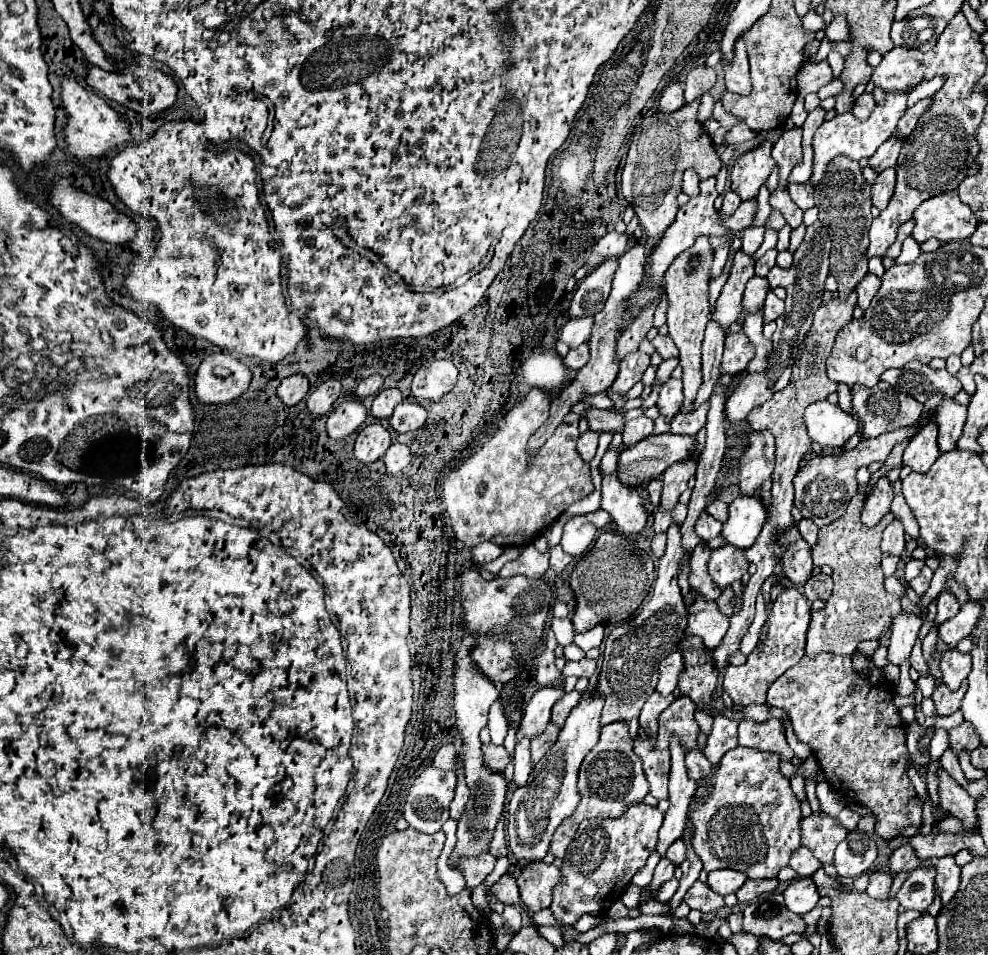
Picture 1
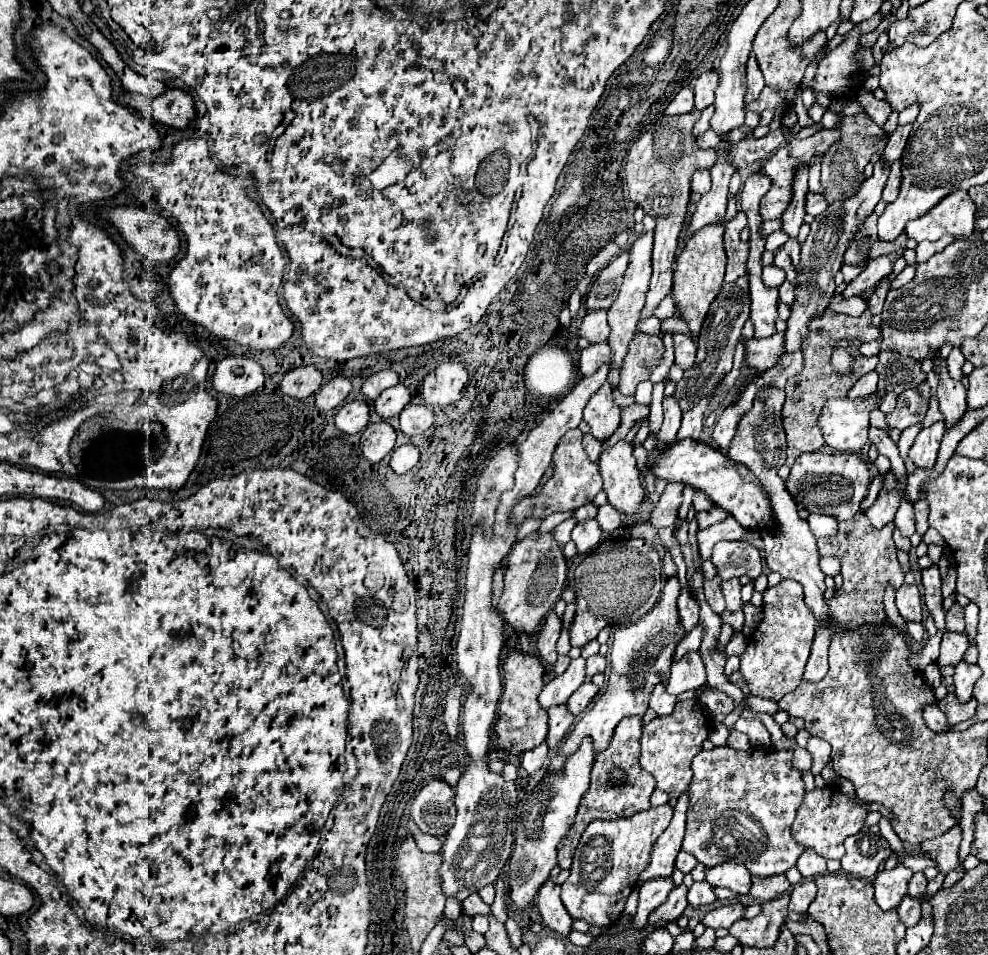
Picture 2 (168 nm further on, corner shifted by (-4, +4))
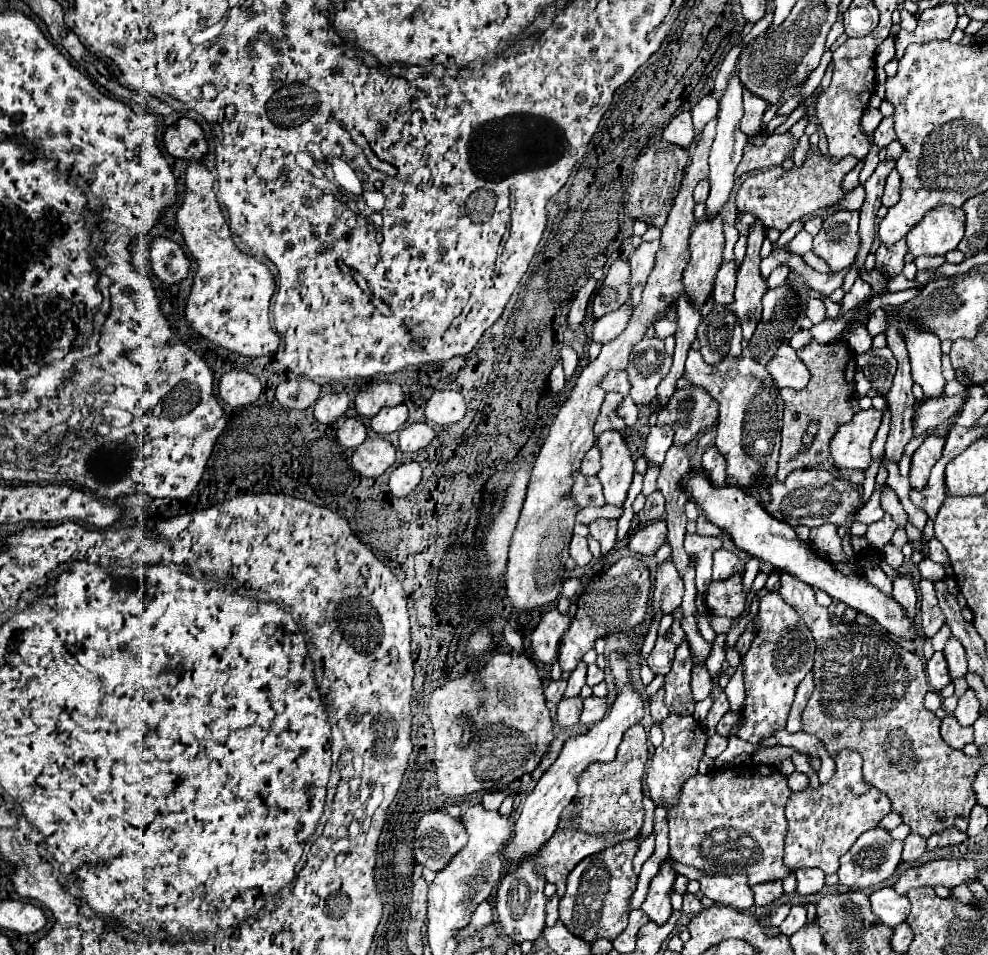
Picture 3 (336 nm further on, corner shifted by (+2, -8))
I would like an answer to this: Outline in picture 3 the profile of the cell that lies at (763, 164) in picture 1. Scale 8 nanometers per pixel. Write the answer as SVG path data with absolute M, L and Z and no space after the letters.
M756 219L756 225L750 229L748 235L748 251L742 261L736 285L736 299L734 299L734 313L742 321L742 333L748 341L760 321L762 315L762 295L768 291L766 281L760 277L760 247L764 241L764 227Z

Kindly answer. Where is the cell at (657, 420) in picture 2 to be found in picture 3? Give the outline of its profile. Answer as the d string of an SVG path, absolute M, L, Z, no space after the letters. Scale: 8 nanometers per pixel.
M648 467L648 473L646 473L646 477L644 477L644 489L642 489L644 495L652 495L654 491L658 491L656 477L658 477L658 467L656 467L656 469L654 469L654 467Z

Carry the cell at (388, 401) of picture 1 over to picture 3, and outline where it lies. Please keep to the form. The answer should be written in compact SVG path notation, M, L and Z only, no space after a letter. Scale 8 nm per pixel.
M396 405L396 407L384 407L376 417L372 417L370 425L376 433L386 435L386 433L394 433L398 431L408 419L408 409L406 405Z

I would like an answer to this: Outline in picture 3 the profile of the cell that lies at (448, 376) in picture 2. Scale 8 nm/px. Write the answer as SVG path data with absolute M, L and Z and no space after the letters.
M438 391L426 403L426 423L428 425L452 425L466 415L458 391Z

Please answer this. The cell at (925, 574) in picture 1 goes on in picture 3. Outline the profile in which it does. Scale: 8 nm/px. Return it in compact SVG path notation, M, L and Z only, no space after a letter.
M928 579L920 581L920 617L922 617L922 627L926 637L934 637L938 629L944 625L944 613L938 607L934 585Z

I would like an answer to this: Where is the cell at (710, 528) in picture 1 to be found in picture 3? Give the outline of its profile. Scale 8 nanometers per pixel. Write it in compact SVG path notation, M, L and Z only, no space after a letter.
M700 513L700 517L698 517L696 523L698 523L698 533L700 535L712 535L712 537L720 537L722 535L722 531L718 529L718 525L710 523L704 513Z

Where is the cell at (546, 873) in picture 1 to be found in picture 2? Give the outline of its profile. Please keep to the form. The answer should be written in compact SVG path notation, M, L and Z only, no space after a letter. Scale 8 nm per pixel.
M548 879L542 889L538 889L538 897L536 897L536 907L544 919L544 925L550 927L552 931L570 933L570 925L572 925L572 917L568 915L568 911L564 909L562 901L560 901L560 885L554 883L552 879Z

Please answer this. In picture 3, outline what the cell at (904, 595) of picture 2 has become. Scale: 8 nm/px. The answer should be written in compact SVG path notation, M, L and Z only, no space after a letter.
M898 575L894 579L894 591L892 591L894 599L904 607L904 611L914 617L916 615L916 589L914 589L914 581L910 575Z

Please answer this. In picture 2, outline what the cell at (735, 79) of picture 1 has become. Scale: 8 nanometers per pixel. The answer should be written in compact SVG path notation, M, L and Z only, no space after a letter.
M754 55L748 59L748 65L746 65L746 79L748 79L748 83L746 83L748 89L746 89L744 101L748 103L748 101L754 101L754 99L760 95L762 87L764 87L764 77L762 77L762 71L760 71L760 67L758 67Z

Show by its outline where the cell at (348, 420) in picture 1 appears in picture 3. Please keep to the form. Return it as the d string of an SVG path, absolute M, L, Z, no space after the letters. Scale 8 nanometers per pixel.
M346 419L338 429L338 441L344 447L356 449L358 445L364 443L364 439L366 439L366 427L358 419Z

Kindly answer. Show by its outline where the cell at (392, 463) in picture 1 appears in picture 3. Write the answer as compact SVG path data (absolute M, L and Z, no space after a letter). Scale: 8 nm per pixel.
M404 463L396 467L390 475L390 489L396 497L406 497L410 495L418 483L422 481L422 467L420 463Z

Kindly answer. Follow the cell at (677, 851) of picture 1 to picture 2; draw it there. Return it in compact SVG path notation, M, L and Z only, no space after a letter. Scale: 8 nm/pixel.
M680 851L678 857L676 857L676 869L680 869L682 873L690 873L694 867L696 867L696 857L686 853L686 851Z

